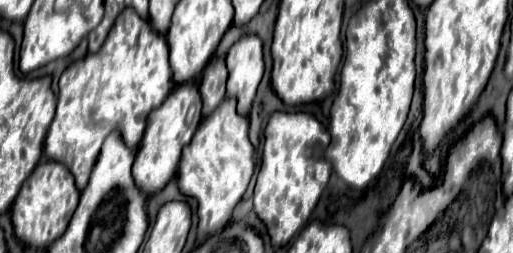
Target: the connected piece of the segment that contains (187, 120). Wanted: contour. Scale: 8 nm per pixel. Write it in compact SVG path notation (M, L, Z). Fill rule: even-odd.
M193 82L175 86L173 92L167 96L167 100L147 116L147 130L137 148L135 164L133 164L135 184L145 196L153 196L161 192L169 184L169 180L175 178L179 170L181 150L183 146L191 142L201 118L203 118L201 116L201 94Z

